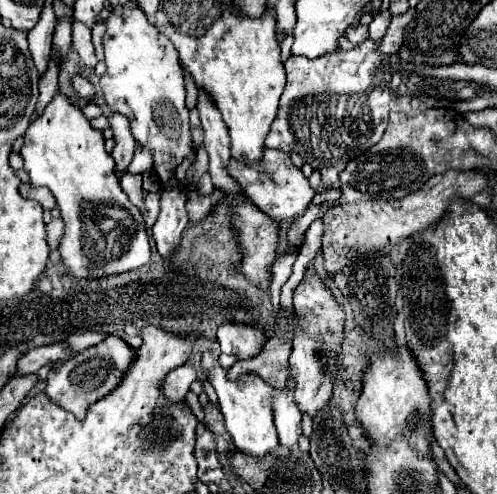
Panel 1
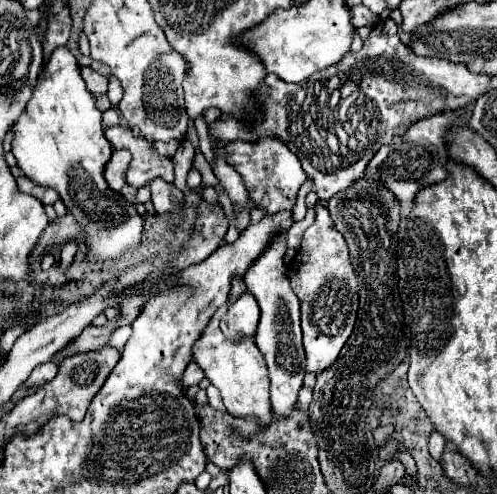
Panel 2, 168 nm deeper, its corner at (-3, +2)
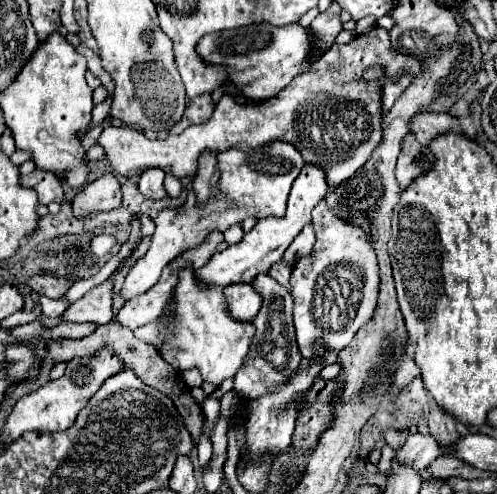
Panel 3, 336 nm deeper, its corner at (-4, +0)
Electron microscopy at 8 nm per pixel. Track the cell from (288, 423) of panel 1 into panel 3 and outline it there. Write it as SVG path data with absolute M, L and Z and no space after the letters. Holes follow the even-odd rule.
M266 273L256 275L252 287L262 297L262 309L252 321L252 325L256 327L256 335L252 341L252 355L248 355L248 363L244 363L240 375L236 375L234 381L234 391L248 399L274 393L278 387L286 385L302 365L302 357L296 343L296 327L292 321L294 311L292 295L288 293L286 287L282 287L276 279L272 279Z

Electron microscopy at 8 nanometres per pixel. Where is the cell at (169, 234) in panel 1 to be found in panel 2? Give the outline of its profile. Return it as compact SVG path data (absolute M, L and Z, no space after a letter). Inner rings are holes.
M151 179L147 183L149 191L151 191L151 203L155 207L155 211L161 213L169 213L169 211L181 211L181 201L183 201L183 193L173 185L159 179Z

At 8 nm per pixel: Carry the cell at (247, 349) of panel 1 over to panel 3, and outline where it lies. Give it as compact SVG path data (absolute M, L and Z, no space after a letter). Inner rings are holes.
M250 283L226 287L224 297L226 297L226 313L236 321L250 323L260 311L260 295L256 295Z

